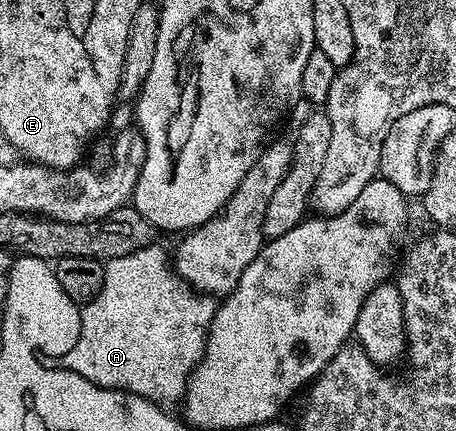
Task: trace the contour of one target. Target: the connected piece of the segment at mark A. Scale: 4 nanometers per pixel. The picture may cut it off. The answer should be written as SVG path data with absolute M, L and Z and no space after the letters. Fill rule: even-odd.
M153 243L142 247L138 251L134 251L130 255L122 255L118 259L107 262L104 265L104 282L102 283L102 291L99 297L95 297L93 301L87 302L80 311L80 334L75 343L67 346L68 353L62 361L63 368L74 371L78 375L82 375L86 379L90 379L90 383L94 383L98 387L106 387L107 389L121 389L127 393L133 393L139 397L145 397L148 401L152 401L155 405L161 407L172 407L172 405L183 398L186 387L188 386L188 377L196 370L197 363L202 359L204 354L204 344L208 342L208 329L212 325L212 320L218 308L218 301L215 296L205 295L196 292L195 289L184 284L179 277L176 276L173 266L170 264L170 257L164 254L164 249L159 243Z

